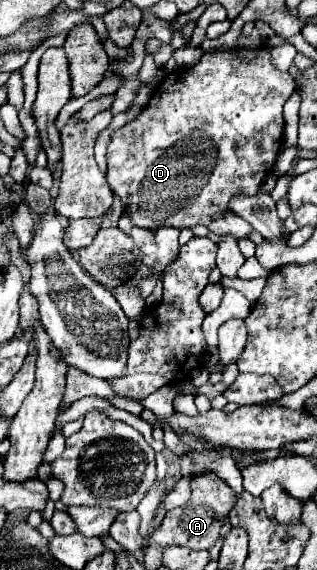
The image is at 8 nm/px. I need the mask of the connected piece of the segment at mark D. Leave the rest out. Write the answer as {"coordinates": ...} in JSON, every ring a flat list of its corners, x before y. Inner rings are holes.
{"coordinates":[[264,47,258,51,244,51,244,49,228,49,228,51,212,51,212,53,204,53,202,59,188,69,176,69,174,73,168,73,164,77,164,81,154,89,148,105,144,107,144,111,140,113,140,117,132,123,126,123,124,127,120,127,118,131,112,133,110,143,108,143,108,185,110,191,120,197,124,211,128,213,128,217,132,219,132,225,142,227,142,229,150,229,156,231,160,227,174,227,174,229,192,229,196,225,204,225,208,227,212,219,224,215,228,211,228,203,232,197,236,195,256,195,260,183,264,181,264,177,272,175,274,171,274,163,276,157,280,153,282,147,282,129,284,129,284,117,282,117,282,107,286,103,286,99,292,95,292,91,296,89,294,79,284,73,278,71,272,65,272,55,270,55,272,47]]}

